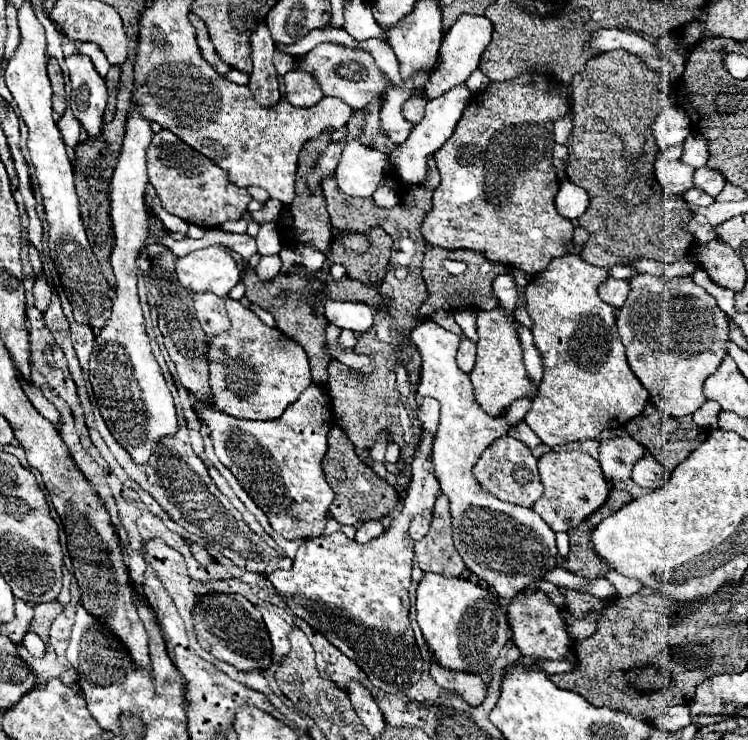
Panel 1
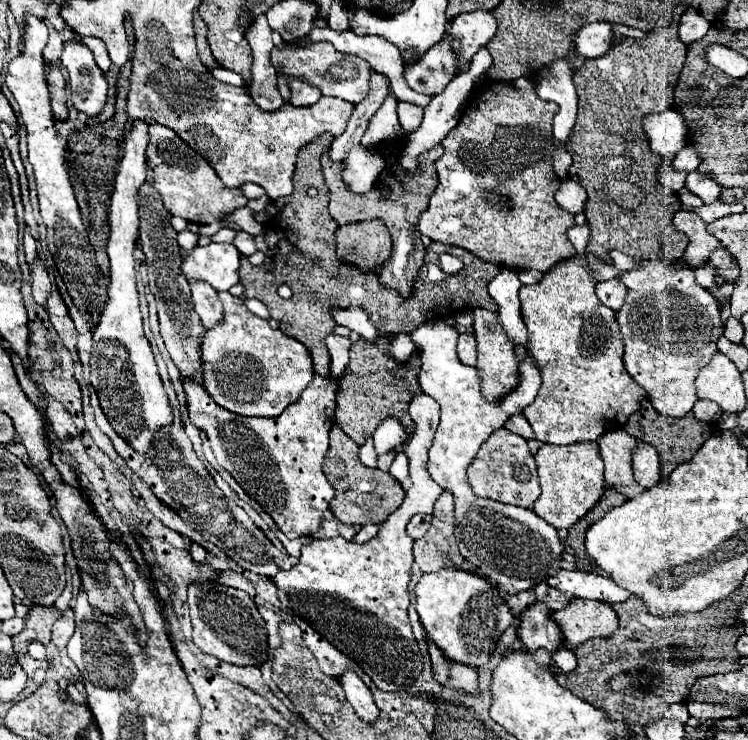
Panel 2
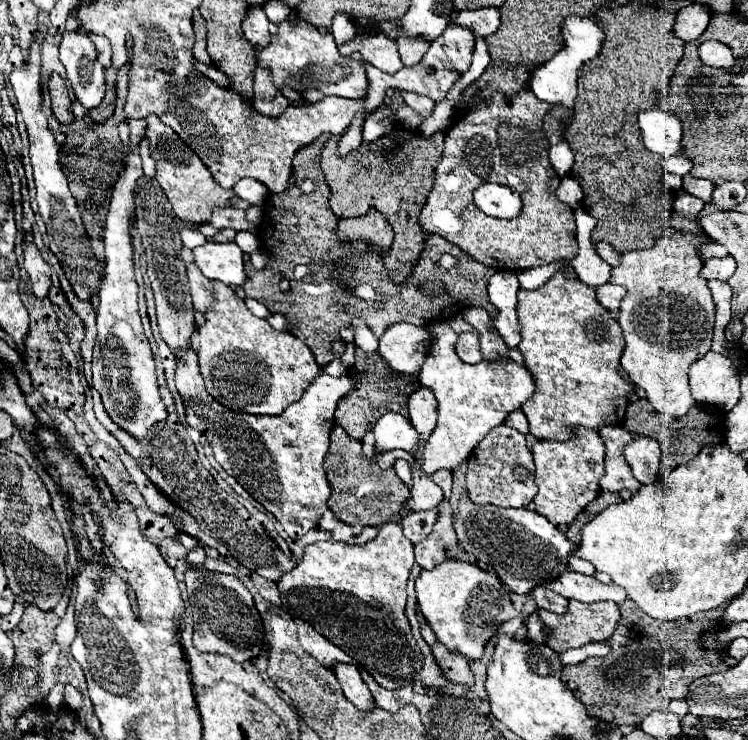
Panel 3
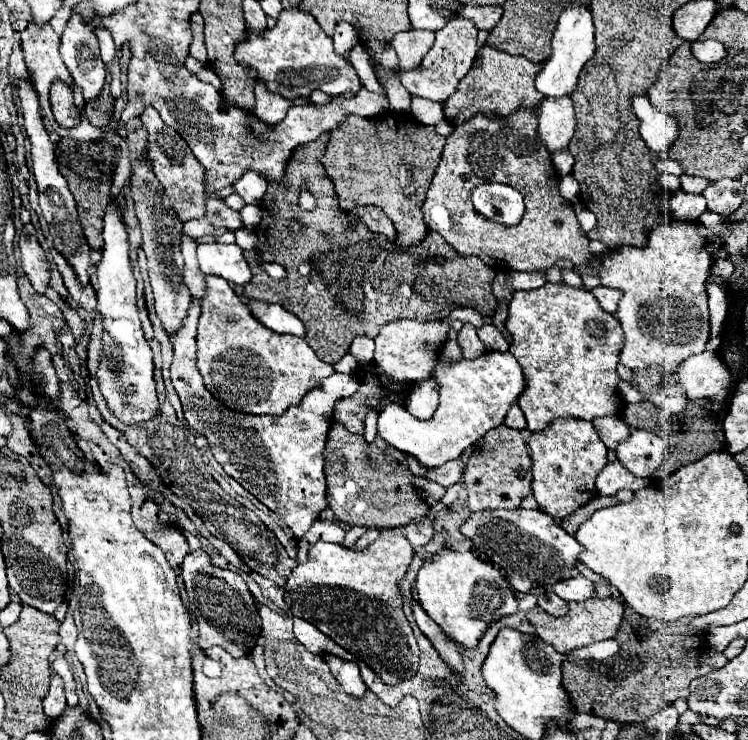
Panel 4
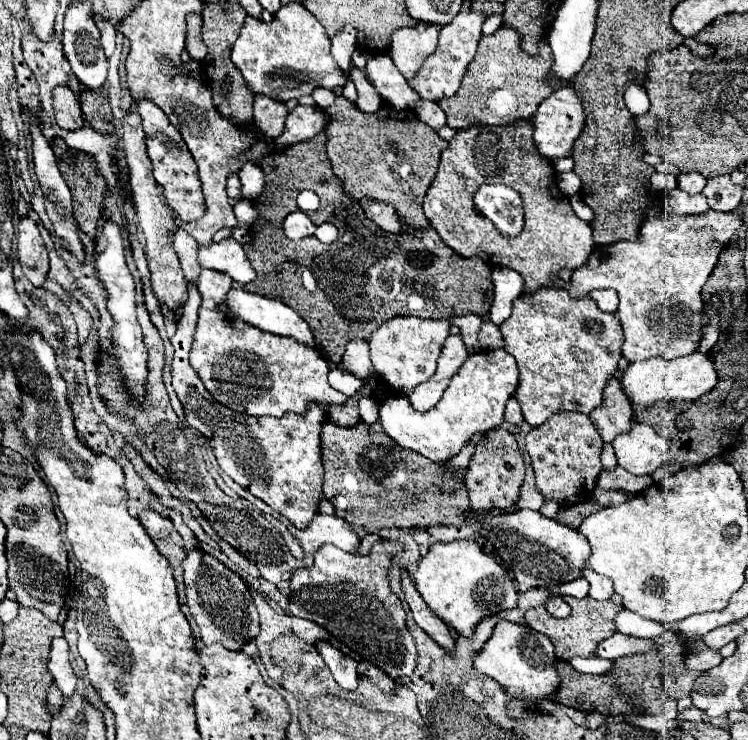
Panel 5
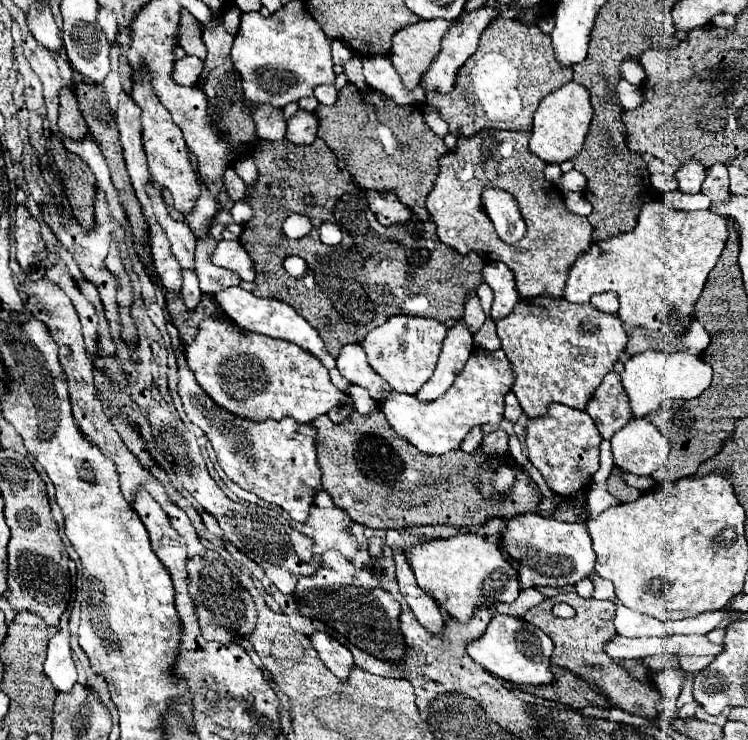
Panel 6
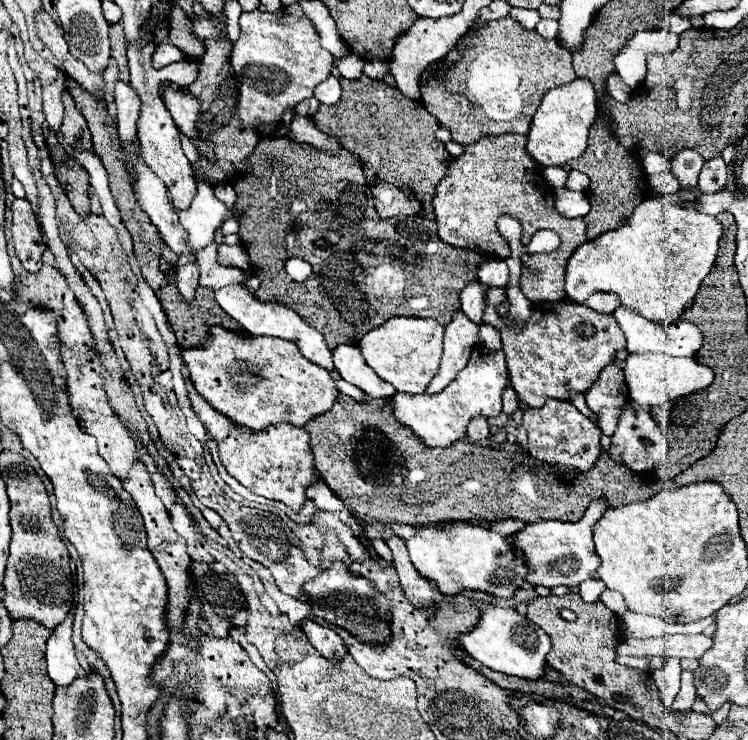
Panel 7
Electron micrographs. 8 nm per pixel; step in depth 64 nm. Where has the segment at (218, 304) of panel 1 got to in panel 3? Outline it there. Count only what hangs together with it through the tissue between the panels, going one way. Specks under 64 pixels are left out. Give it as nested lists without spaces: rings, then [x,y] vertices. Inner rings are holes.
[[[188,262],[186,270],[188,270],[188,286],[194,308],[204,314],[212,306],[212,282],[206,276],[202,276],[200,270],[196,270],[194,262]]]

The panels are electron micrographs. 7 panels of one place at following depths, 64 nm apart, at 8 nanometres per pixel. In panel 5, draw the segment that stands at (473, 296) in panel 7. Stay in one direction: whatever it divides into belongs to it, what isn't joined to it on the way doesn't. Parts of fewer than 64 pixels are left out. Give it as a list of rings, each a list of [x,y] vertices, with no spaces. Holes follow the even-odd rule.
[[[466,314],[466,316],[456,316],[456,318],[452,318],[450,320],[452,322],[452,326],[458,326],[460,328],[460,334],[462,334],[462,338],[464,338],[464,342],[466,342],[466,346],[468,346],[468,352],[470,354],[474,354],[474,352],[478,352],[478,340],[476,340],[476,334],[478,334],[478,330],[480,330],[480,326],[482,326],[482,318],[480,318],[480,314]]]

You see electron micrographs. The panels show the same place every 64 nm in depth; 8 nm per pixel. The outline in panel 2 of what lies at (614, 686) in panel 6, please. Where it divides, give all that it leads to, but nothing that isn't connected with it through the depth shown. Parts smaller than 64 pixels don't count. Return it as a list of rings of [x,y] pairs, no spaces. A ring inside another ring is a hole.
[[[570,600],[568,608],[550,614],[562,630],[560,648],[574,650],[590,638],[608,638],[618,628],[618,614],[612,604],[592,600]]]

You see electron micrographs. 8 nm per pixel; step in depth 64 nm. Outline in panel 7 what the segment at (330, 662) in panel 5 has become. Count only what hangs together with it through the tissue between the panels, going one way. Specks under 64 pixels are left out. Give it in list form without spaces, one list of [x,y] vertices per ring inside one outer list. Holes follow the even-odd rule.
[[[306,618],[302,622],[302,630],[308,636],[308,640],[312,642],[312,646],[328,660],[338,660],[342,658],[342,654],[346,652],[346,646],[342,642],[342,638],[336,638],[336,632],[332,628],[320,626],[314,620]]]

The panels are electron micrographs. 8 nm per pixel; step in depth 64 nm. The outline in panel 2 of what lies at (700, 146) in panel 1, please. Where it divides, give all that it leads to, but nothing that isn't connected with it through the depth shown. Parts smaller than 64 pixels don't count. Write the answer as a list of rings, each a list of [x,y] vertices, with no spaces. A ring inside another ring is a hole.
[[[686,146],[672,160],[672,166],[680,172],[694,172],[698,168],[698,164],[700,164],[700,156],[696,154],[696,150],[692,146]]]

